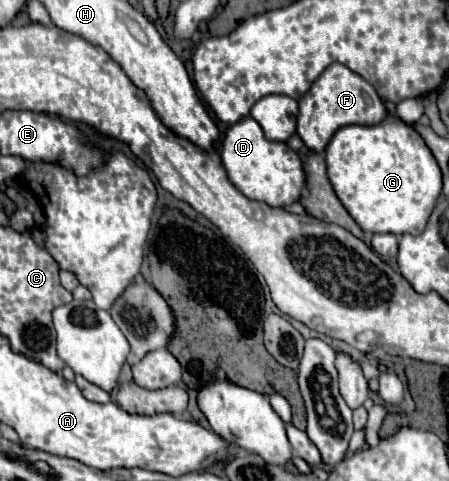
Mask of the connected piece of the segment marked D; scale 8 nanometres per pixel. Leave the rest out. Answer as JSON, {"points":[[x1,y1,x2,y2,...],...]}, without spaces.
{"points":[[242,117,226,129,220,153,228,179,246,197,264,201,270,207,282,207,300,199,300,191,304,189,304,169,300,157,286,143,264,139,260,125,252,117]]}

